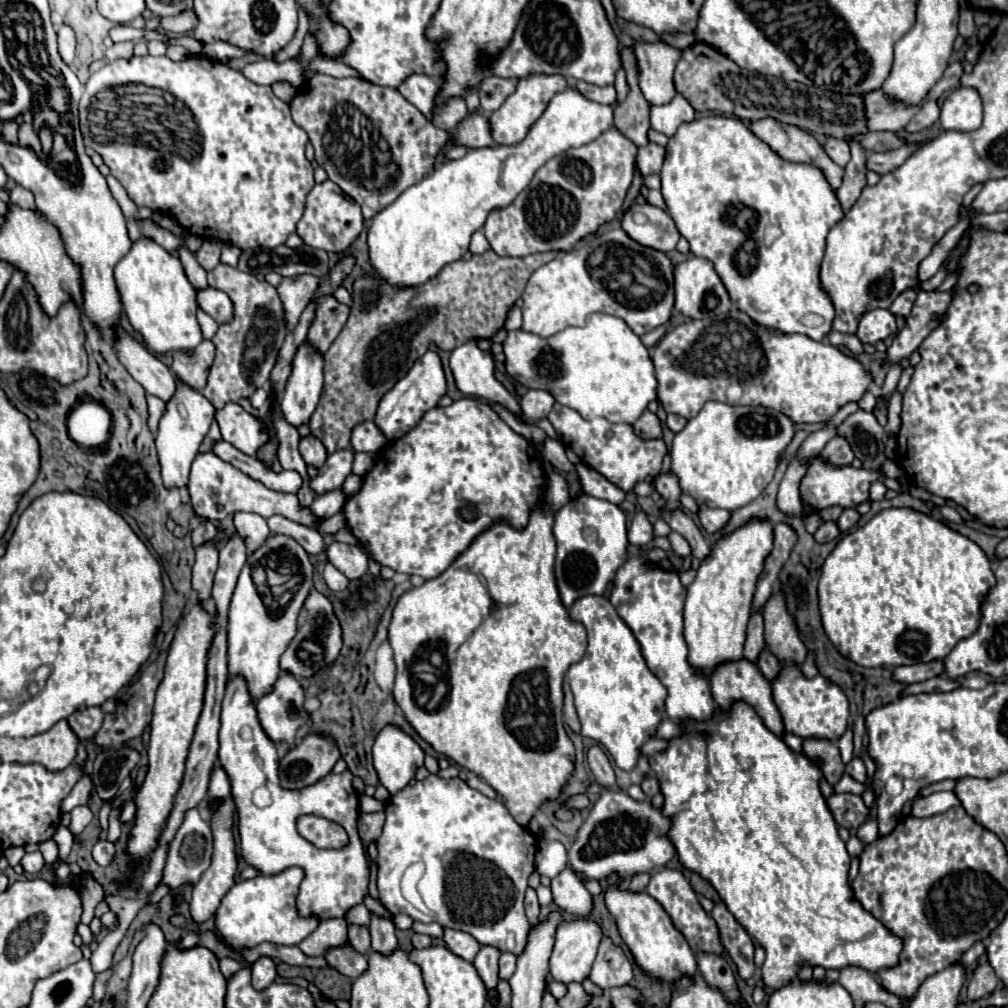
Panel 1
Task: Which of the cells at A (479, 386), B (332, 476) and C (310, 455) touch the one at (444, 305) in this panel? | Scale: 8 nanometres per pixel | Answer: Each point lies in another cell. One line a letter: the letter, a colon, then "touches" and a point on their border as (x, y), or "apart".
A: touches (463, 344)
B: touches (339, 449)
C: touches (321, 442)

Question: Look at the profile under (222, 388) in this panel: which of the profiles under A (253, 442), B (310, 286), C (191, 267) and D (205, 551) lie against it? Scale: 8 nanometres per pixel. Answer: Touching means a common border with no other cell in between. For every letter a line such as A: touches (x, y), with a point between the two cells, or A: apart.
A: touches (224, 404)
B: touches (284, 308)
C: touches (206, 279)
D: apart

